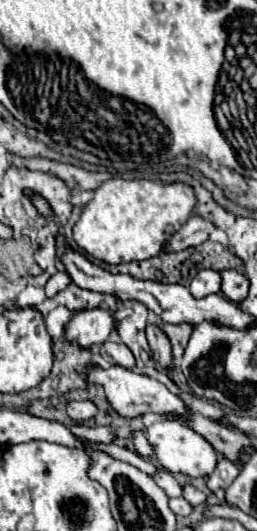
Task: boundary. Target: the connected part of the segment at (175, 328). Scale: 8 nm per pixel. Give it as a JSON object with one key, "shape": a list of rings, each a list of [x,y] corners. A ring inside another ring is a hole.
{"shape":[[[182,323],[182,325],[160,325],[160,329],[168,335],[170,343],[172,343],[172,365],[178,367],[180,365],[180,359],[182,359],[182,353],[184,353],[184,347],[190,339],[190,333],[192,333],[192,327]]]}

